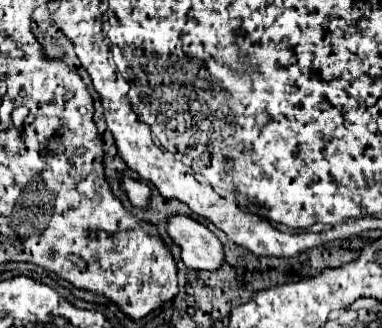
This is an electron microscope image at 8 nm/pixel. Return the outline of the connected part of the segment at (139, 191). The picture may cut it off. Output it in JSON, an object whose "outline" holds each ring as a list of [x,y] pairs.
{"outline":[[[122,175],[122,187],[124,191],[128,193],[130,201],[136,205],[136,207],[146,207],[148,205],[148,199],[150,199],[150,189],[144,181],[138,181],[138,179],[132,179],[132,177],[126,177]]]}

